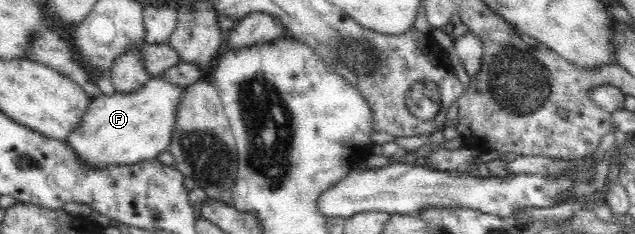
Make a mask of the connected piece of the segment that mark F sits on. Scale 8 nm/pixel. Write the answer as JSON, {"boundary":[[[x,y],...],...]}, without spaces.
{"boundary":[[[157,75],[150,77],[137,91],[98,95],[87,104],[87,111],[65,142],[87,169],[105,169],[109,165],[134,164],[156,158],[169,147],[177,104],[184,89]]]}

